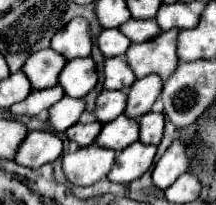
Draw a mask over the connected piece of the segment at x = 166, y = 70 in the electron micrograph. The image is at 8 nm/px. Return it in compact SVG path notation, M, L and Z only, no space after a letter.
M170 29L160 33L156 39L144 43L132 43L126 51L126 61L134 71L134 75L140 79L150 73L156 73L162 79L168 79L178 65L176 37L178 29Z

